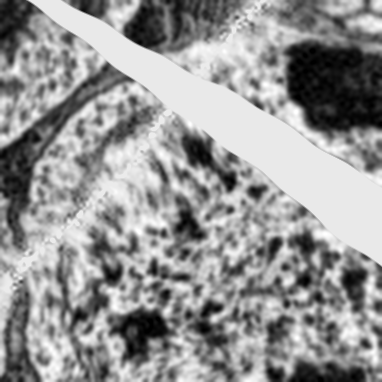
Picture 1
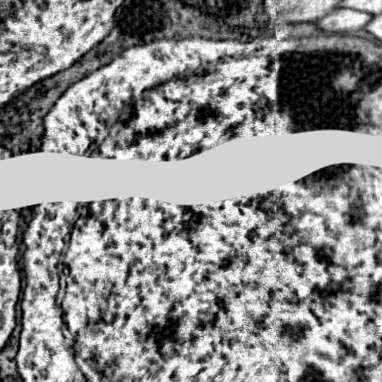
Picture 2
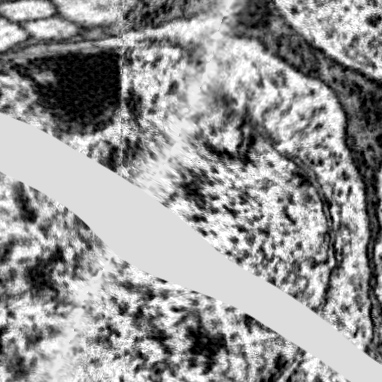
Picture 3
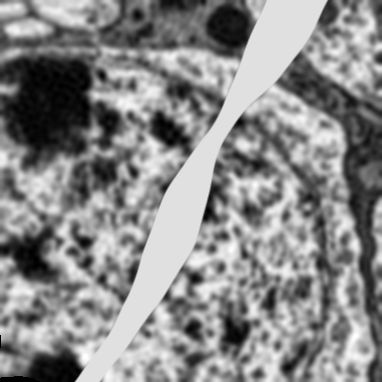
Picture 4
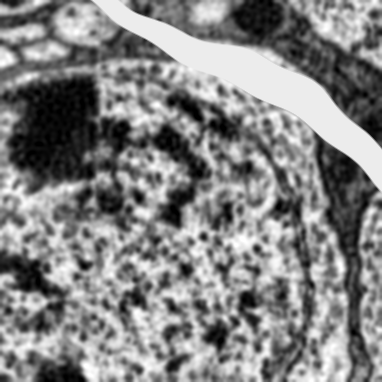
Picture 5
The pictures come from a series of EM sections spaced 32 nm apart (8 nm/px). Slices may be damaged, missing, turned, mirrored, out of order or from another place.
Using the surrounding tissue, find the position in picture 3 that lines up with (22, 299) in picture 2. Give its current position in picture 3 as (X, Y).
(368, 266)

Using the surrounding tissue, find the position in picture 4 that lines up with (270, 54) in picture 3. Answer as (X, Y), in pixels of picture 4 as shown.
(284, 88)

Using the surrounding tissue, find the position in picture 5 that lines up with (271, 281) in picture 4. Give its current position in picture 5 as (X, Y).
(244, 286)

